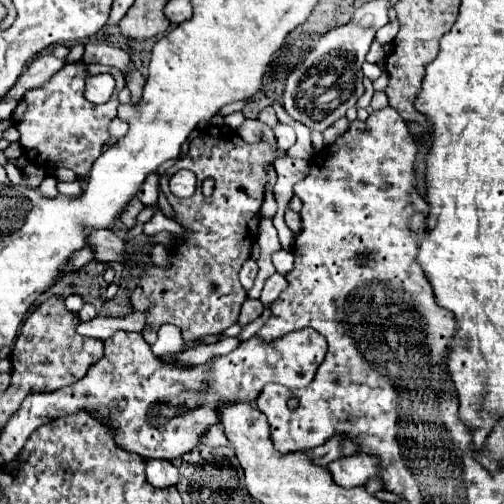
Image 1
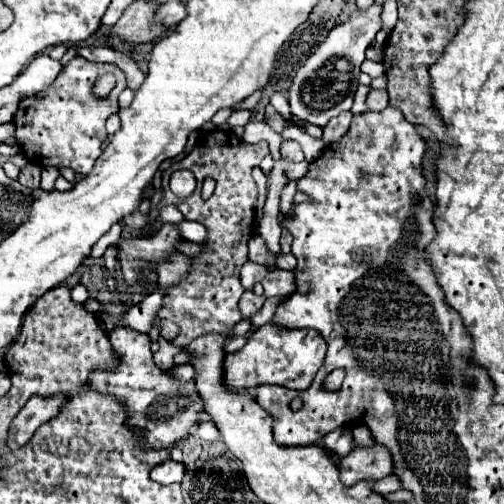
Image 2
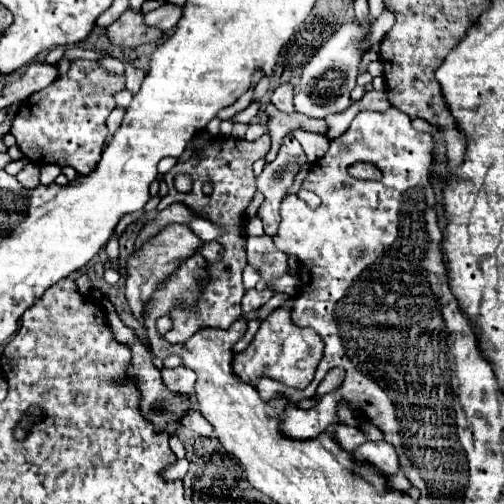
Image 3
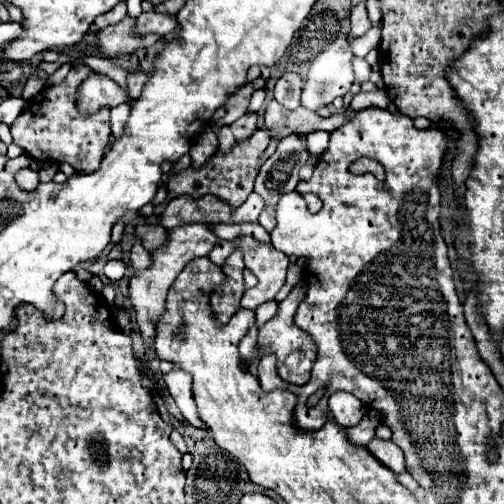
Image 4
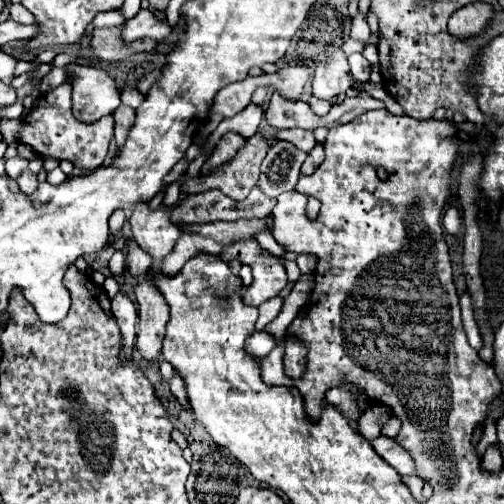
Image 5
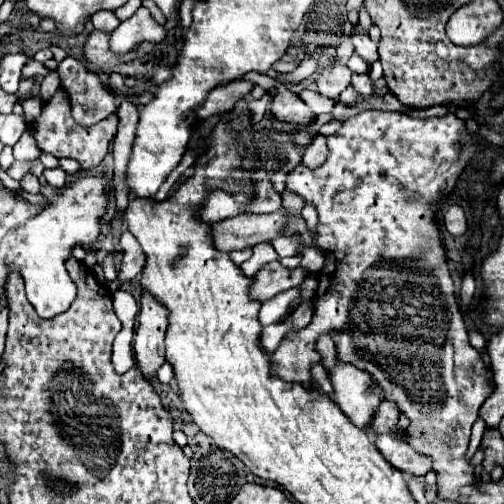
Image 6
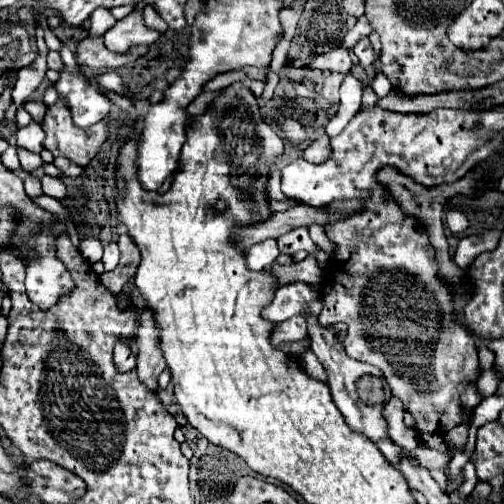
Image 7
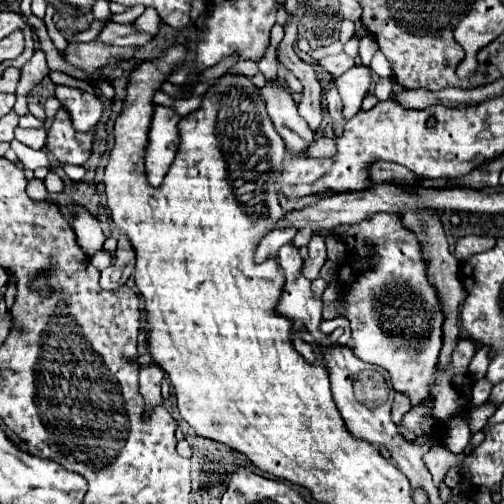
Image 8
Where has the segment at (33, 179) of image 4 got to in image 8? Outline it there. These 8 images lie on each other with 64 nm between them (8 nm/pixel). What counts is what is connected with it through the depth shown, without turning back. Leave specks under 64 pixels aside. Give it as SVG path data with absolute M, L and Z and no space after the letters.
M34 178L34 180L28 182L28 194L30 194L34 200L44 200L44 198L48 196L48 190L46 190L46 186L44 186L42 180Z

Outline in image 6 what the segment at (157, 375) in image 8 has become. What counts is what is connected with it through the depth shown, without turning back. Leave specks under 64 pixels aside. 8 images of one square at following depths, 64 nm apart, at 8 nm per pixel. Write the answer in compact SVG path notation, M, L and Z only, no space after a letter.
M142 294L142 306L138 314L138 328L134 332L134 354L138 370L150 380L166 362L164 358L164 332L166 332L166 308Z

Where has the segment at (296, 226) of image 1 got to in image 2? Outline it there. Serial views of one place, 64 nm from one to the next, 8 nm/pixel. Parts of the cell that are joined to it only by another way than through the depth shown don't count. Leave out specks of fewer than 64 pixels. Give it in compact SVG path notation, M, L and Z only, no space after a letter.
M297 180L290 181L282 190L280 211L284 216L292 213L292 203L297 190Z

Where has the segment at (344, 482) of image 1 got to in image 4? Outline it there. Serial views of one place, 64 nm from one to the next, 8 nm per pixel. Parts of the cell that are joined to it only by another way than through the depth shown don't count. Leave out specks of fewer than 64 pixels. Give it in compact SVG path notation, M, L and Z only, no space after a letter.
M374 438L374 440L368 444L368 450L370 450L384 466L388 466L392 472L396 472L396 474L406 472L404 454L402 454L402 450L400 450L392 440Z

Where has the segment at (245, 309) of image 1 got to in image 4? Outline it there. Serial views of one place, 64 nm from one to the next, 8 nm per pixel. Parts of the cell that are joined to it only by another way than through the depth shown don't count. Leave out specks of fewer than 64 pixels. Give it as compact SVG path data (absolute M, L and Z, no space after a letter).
M238 236L234 240L220 240L220 244L216 246L216 250L210 252L210 260L220 260L220 258L228 258L234 250L240 250L242 256L244 256L244 264L246 268L250 268L254 272L254 276L258 278L258 284L252 288L252 290L246 290L246 294L242 296L242 306L244 308L258 308L260 304L268 302L268 300L274 300L274 296L278 294L278 290L284 286L286 281L287 269L289 266L289 258L283 252L278 252L250 236Z

